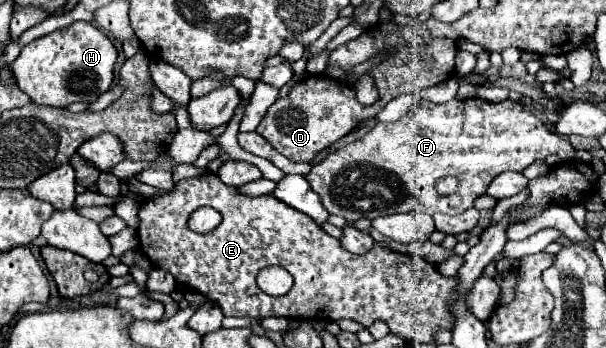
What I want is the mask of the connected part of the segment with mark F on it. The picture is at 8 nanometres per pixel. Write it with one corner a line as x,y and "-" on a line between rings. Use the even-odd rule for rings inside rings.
454,98
444,104
418,100
400,120
376,124
364,138
340,148
334,154
328,154
326,160
312,166
312,170
306,174
306,180
320,196
324,208
330,214
344,216
348,222
356,222
360,218
374,220
378,216
410,210
426,214
462,214
464,210
474,206
476,198
486,194
486,188
490,186
490,180
494,180
494,176
508,170
522,172
534,160
544,160
552,154
558,154
562,160
572,160
576,150
572,148
568,138
552,134
522,104
516,104
512,100
494,104
480,98
-
448,176
458,180
458,190
452,194
440,194
436,190
436,182

